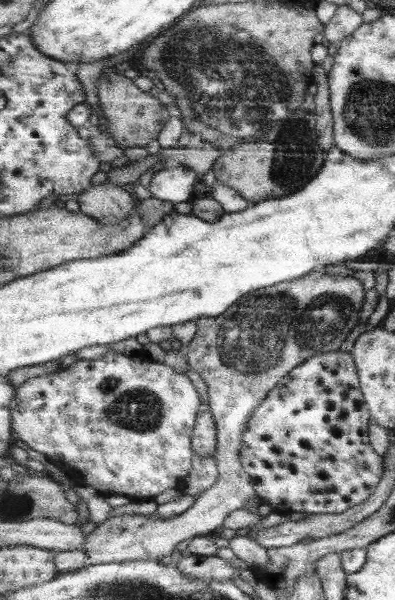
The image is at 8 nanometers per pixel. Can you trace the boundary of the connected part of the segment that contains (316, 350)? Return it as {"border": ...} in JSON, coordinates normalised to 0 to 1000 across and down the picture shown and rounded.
{"border":[[[800,450],[749,468],[648,483],[630,495],[618,493],[615,502],[585,508],[575,522],[557,528],[509,528],[499,533],[501,552],[484,567],[484,575],[471,578],[471,595],[481,613],[506,625],[527,645],[529,682],[552,717],[552,740],[542,758],[554,783],[549,805],[496,830],[496,837],[468,855],[433,865],[349,857],[281,860],[276,868],[261,870],[223,892],[223,900],[200,915],[137,918],[137,933],[152,957],[190,953],[230,942],[400,933],[418,925],[438,925],[458,902],[552,888],[582,855],[623,847],[648,823],[633,788],[625,788],[613,767],[615,725],[633,708],[635,693],[666,675],[673,662],[706,642],[706,635],[757,608],[787,600],[787,595],[858,583],[878,558],[909,542],[909,522],[919,515],[924,492],[929,483],[919,482],[919,472],[906,465],[878,460],[876,455],[833,458]]]}

